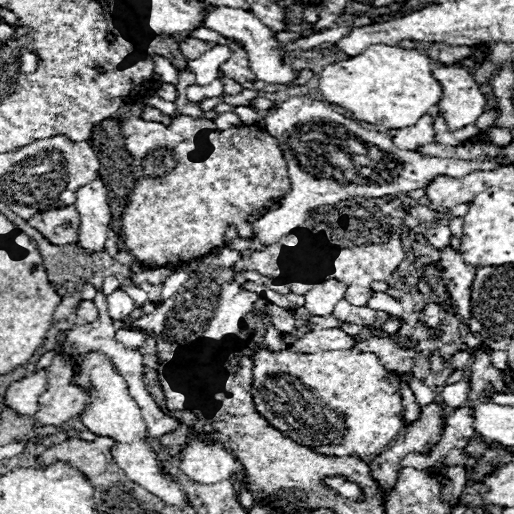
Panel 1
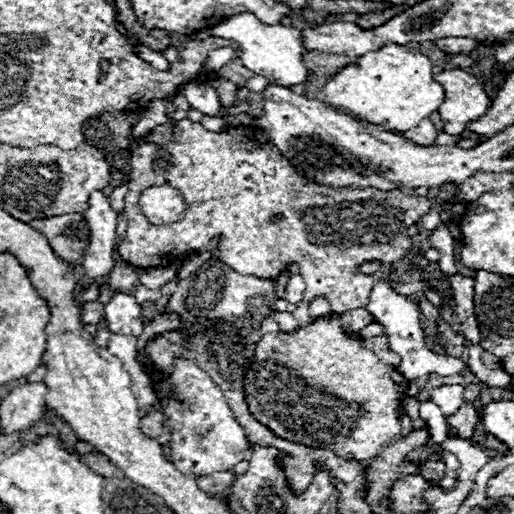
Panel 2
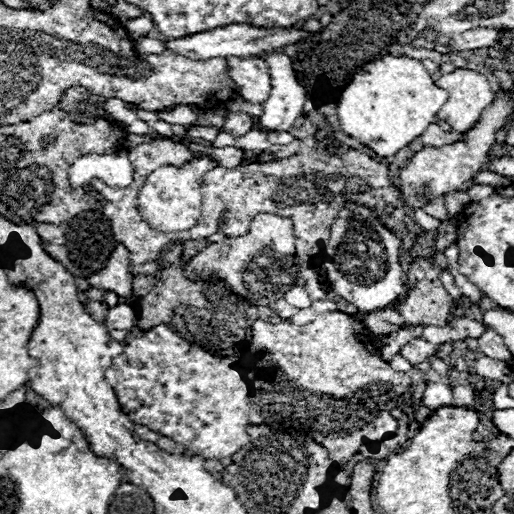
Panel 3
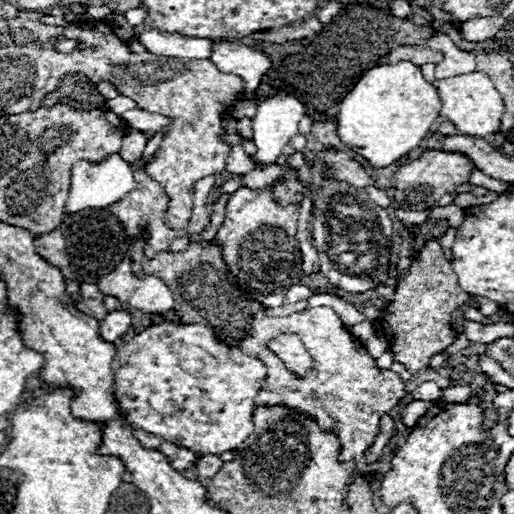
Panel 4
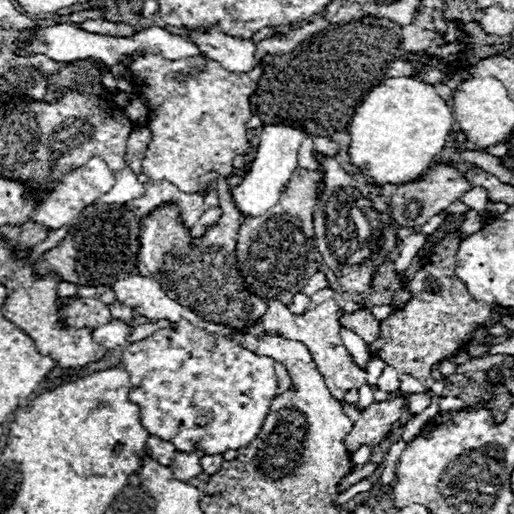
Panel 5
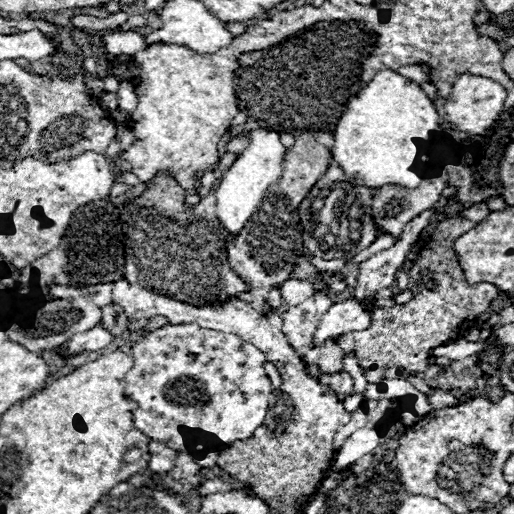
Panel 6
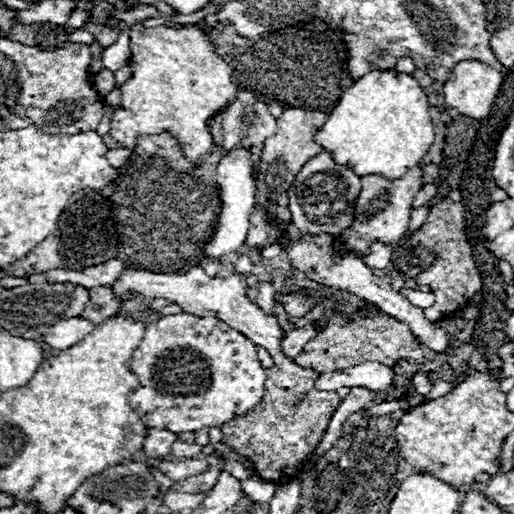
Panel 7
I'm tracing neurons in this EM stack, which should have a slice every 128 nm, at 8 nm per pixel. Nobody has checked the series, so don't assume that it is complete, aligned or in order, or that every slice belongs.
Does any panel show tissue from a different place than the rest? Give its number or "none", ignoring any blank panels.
none

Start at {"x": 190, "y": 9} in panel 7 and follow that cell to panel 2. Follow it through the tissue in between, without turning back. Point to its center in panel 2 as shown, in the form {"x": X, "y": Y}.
{"x": 329, "y": 148}

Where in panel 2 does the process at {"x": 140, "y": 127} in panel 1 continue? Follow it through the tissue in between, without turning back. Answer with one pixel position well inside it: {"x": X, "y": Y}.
{"x": 234, "y": 181}

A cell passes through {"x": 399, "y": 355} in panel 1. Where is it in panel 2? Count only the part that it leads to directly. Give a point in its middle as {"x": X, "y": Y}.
{"x": 388, "y": 356}

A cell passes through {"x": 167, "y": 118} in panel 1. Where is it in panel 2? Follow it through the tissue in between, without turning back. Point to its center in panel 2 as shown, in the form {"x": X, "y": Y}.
{"x": 154, "y": 114}

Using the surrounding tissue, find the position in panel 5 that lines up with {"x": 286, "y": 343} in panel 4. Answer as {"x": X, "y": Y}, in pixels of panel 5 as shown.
{"x": 293, "y": 348}

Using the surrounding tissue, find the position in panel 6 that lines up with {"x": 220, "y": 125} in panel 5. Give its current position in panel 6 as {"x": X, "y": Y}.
{"x": 209, "y": 122}

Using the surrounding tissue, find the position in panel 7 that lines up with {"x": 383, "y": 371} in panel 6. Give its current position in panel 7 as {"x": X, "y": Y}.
{"x": 378, "y": 353}

